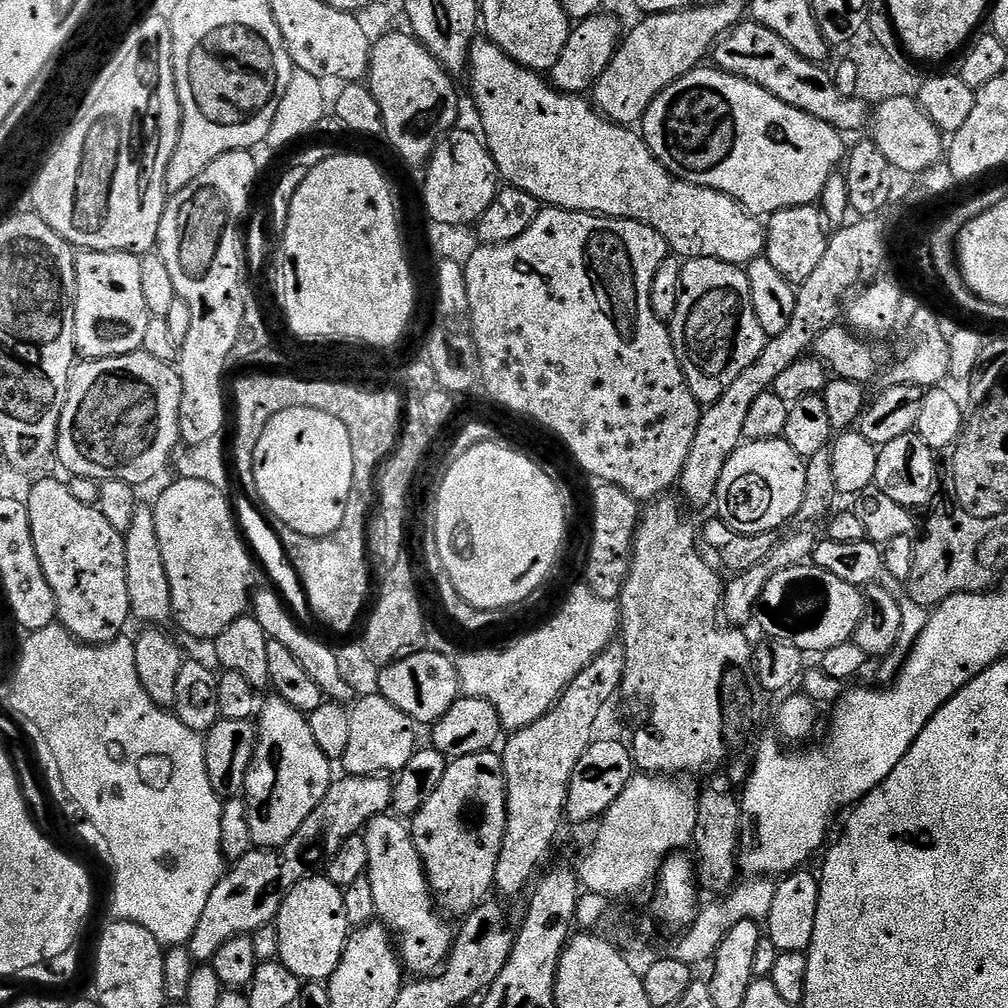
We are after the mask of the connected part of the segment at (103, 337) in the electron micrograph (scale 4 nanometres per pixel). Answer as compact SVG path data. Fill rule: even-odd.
M76 252L76 298L74 301L74 334L76 351L84 360L118 358L143 349L146 326L152 317L148 314L142 291L142 266L135 252Z

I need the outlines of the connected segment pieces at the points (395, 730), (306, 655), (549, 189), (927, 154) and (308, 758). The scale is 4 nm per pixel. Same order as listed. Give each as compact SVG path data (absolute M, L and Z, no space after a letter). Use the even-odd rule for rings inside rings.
M379 694L359 697L350 708L350 743L346 745L346 754L342 761L343 771L350 776L378 776L401 772L417 750L416 731L418 725L410 718L410 714L402 714L402 710L398 710L398 706L394 706L394 702L386 697Z
M257 587L255 589L250 601L250 612L256 617L262 630L266 630L269 640L282 642L282 646L286 646L286 650L290 650L290 654L294 654L294 658L298 658L298 662L302 662L306 674L310 674L310 678L314 678L314 682L318 682L318 686L324 691L324 695L329 701L351 701L354 696L354 688L349 677L345 675L337 650L335 652L330 645L323 644L318 637L311 636L304 629L307 627L302 626L301 621L295 619L288 611L288 605L280 599L279 592L271 587L268 588Z
M477 38L472 42L472 49L468 52L468 67L466 77L472 83L472 100L476 103L476 112L480 115L480 124L484 127L482 131L483 139L486 141L490 154L500 171L500 179L505 185L526 190L526 194L534 194L534 198L540 200L541 205L551 206L553 208L565 208L571 212L591 212L598 216L613 216L615 220L637 220L640 224L650 226L668 243L669 249L675 255L689 260L698 258L714 258L727 264L737 266L747 266L747 264L764 255L764 233L765 225L757 217L753 216L734 198L722 194L718 190L710 190L706 186L694 186L685 180L678 180L675 176L670 175L654 158L654 154L646 146L643 135L631 127L616 124L608 119L591 99L575 92L558 92L552 87L551 83L541 73L524 68L514 58L510 58L498 47L498 45L487 38Z
M899 96L881 100L875 105L870 120L871 139L876 141L878 150L886 154L886 162L897 172L921 174L928 168L941 163L946 156L946 136L932 119L920 109L919 99Z
M275 694L269 695L269 700L259 705L258 727L256 730L256 749L244 779L242 798L246 802L250 834L256 848L280 848L287 840L298 834L298 826L310 818L314 806L326 798L326 790L334 779L333 761L318 750L318 742L314 742L314 734L310 734L310 726L305 713L294 710L290 702Z

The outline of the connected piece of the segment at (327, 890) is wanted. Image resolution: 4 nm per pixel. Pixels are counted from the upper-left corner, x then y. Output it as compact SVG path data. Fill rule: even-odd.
M312 874L300 880L298 886L286 894L274 923L278 930L278 959L290 970L294 970L299 980L327 982L334 970L338 970L350 929L346 922L344 893L328 880L327 875Z

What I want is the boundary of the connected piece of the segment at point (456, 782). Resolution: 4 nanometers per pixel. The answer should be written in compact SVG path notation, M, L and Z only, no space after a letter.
M489 750L455 757L438 790L411 817L414 846L424 863L428 887L449 917L463 918L489 899L488 891L493 891L496 882L498 854L506 834L507 801L504 761Z

